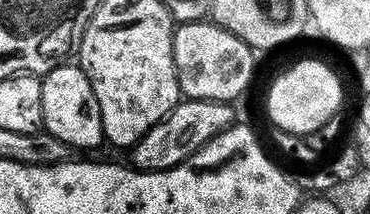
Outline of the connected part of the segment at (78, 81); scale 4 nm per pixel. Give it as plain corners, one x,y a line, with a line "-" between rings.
62,64
49,71
41,78
43,88
43,120
41,125
55,140
63,140
74,151
93,150
105,142
103,132
103,116
99,116
99,100
95,100
95,92
91,92
91,80
82,72
80,65

